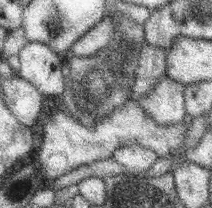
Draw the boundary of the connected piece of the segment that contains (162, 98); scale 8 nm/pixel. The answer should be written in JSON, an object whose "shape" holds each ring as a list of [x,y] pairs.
{"shape":[[[164,75],[158,84],[146,95],[133,97],[147,117],[157,125],[182,123],[186,115],[185,86]]]}

